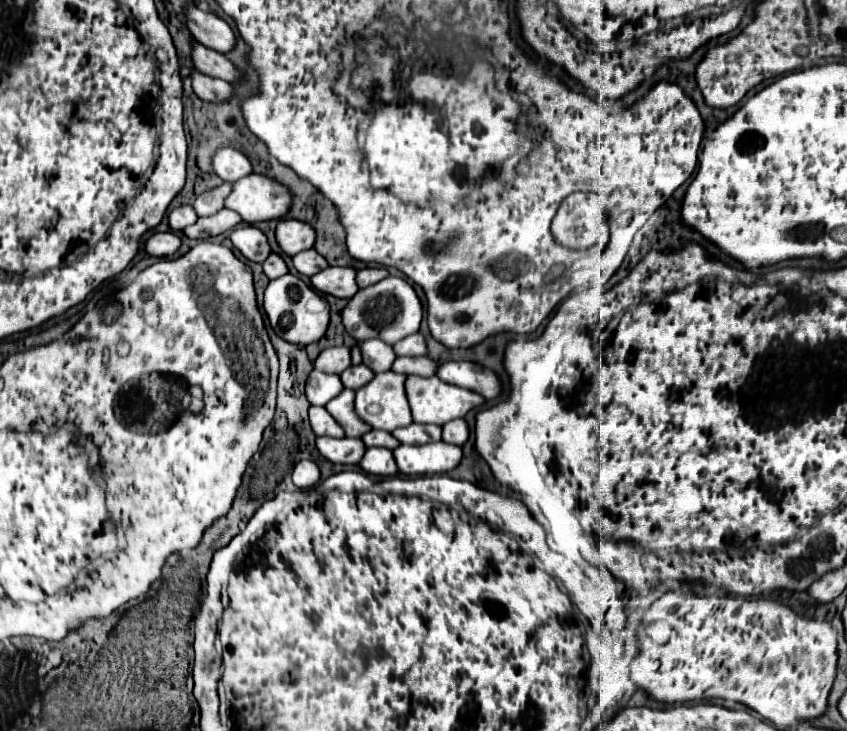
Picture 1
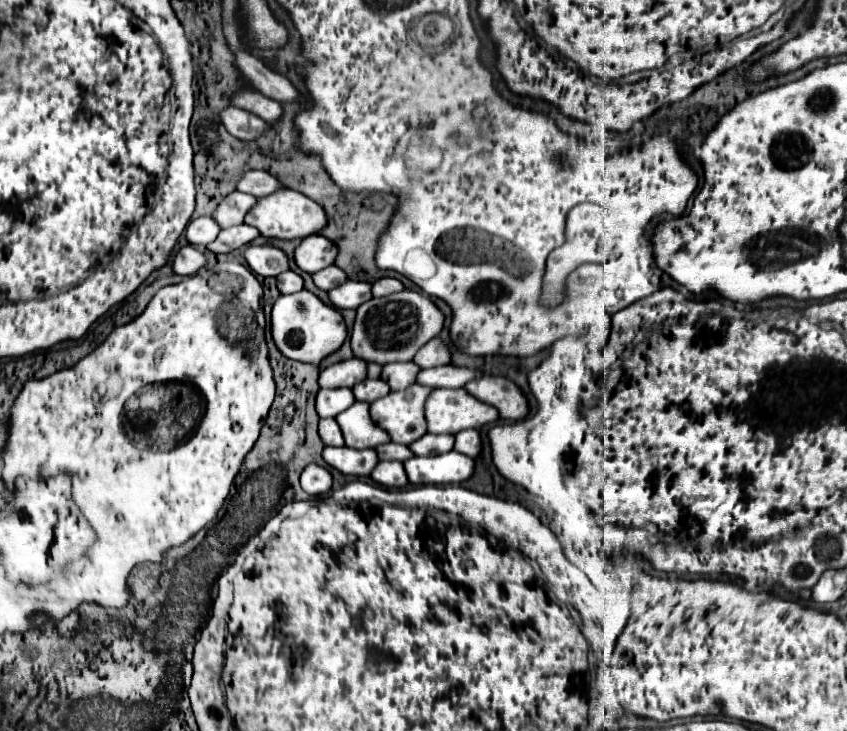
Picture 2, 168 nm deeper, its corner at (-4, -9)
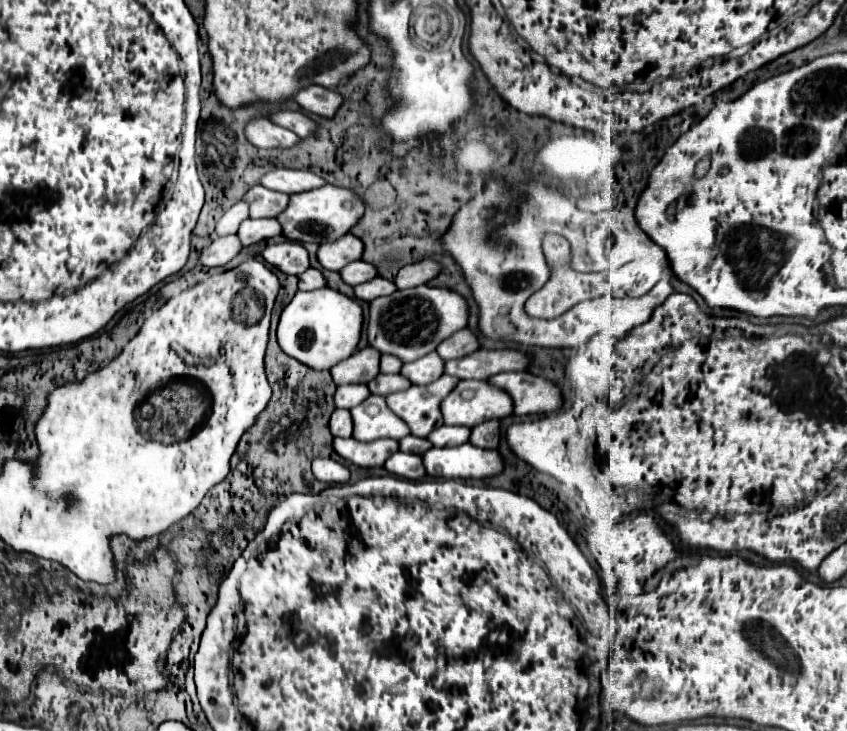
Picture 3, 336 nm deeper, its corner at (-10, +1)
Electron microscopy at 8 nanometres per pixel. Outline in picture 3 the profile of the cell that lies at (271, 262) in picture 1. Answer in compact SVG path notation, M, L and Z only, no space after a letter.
M308 268L306 272L298 274L298 290L314 290L314 288L324 288L324 276L320 270Z

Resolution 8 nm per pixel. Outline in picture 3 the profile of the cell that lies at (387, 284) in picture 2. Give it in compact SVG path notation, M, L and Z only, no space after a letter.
M424 260L424 262L416 262L416 264L408 264L404 268L398 270L394 284L398 288L414 288L420 284L426 284L428 280L432 280L436 274L440 272L440 266L432 260Z

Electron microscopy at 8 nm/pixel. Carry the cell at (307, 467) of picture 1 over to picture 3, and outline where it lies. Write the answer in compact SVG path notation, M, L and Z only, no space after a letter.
M316 458L312 462L312 474L316 480L326 484L344 484L350 478L348 468L330 458Z

